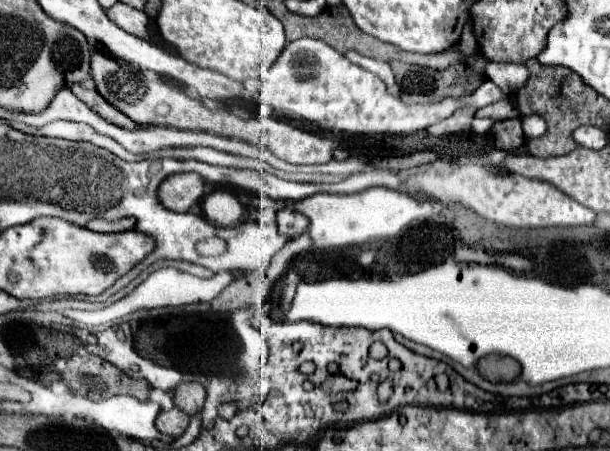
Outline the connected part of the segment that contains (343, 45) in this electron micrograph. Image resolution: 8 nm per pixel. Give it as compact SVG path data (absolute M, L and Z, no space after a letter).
M266 1L266 7L270 9L270 13L274 13L274 15L282 21L282 25L284 25L284 29L286 29L286 39L288 39L288 41L294 41L294 39L300 39L300 37L314 37L314 39L320 39L320 41L328 43L330 47L334 47L334 49L340 51L342 55L344 55L346 51L354 49L354 51L358 51L358 53L362 53L362 55L366 55L366 57L372 57L372 59L380 59L380 61L404 61L404 63L412 63L412 65L416 63L416 65L424 65L424 67L432 67L432 69L446 69L446 67L452 65L454 61L466 59L462 53L458 53L458 51L454 51L454 49L448 49L448 51L436 53L436 55L414 55L414 53L400 51L400 49L396 49L394 45L382 43L382 41L378 41L376 37L362 33L362 31L354 25L354 21L352 21L352 17L350 17L350 13L348 13L348 9L346 9L344 5L328 7L328 9L324 9L320 15L316 15L316 17L294 15L292 11L288 11L288 7L286 7L282 1Z

